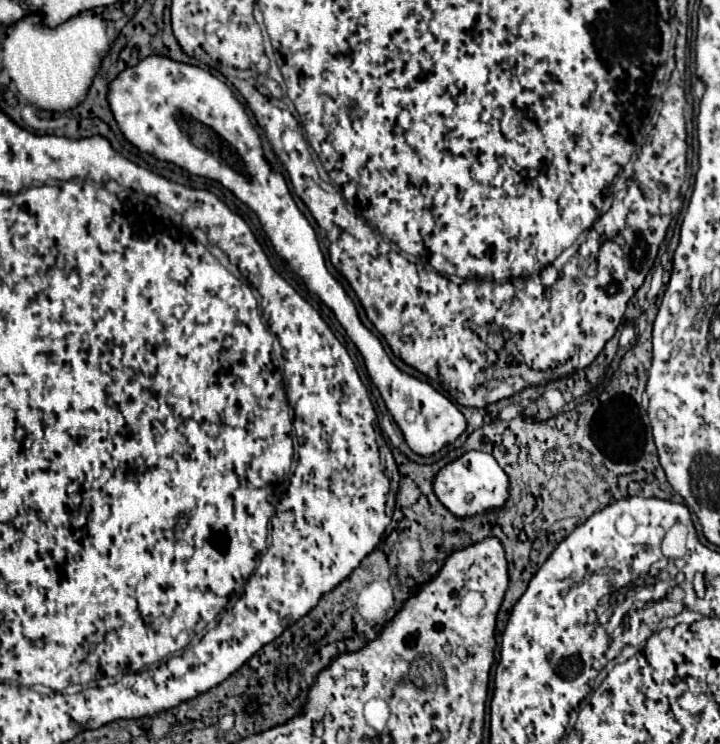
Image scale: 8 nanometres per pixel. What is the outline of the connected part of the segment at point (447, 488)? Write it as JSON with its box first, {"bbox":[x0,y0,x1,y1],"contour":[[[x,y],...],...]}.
{"bbox":[432,450,508,518],"contour":[[[470,450],[464,456],[448,462],[444,468],[440,468],[440,472],[434,476],[432,490],[434,490],[436,498],[452,514],[464,518],[464,516],[472,516],[478,512],[500,508],[508,498],[508,476],[504,474],[504,470],[498,466],[498,462],[490,454]]]}

